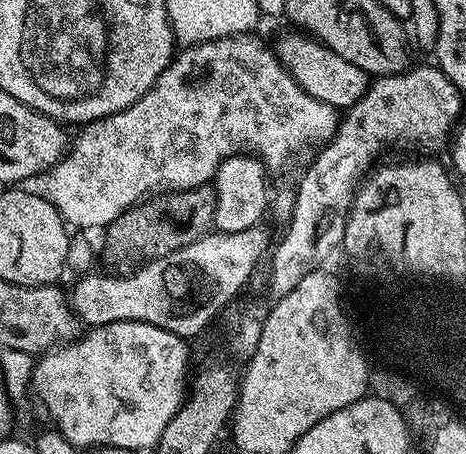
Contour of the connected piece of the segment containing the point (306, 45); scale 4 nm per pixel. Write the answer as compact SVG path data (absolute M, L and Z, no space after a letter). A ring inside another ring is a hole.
M291 30L285 36L274 40L276 57L284 64L289 74L310 94L310 98L318 98L318 102L326 102L331 108L346 110L366 94L370 77L362 66L354 66L354 62L346 62L342 54L334 54L321 40L308 35L303 30Z

